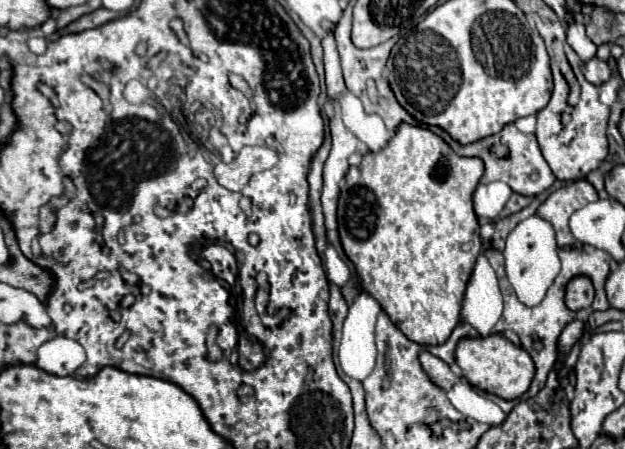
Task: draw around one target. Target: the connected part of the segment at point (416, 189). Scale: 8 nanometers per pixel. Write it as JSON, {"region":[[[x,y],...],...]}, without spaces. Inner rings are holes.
{"region":[[[402,123],[392,137],[392,141],[380,151],[380,153],[366,153],[362,157],[362,163],[358,165],[358,179],[346,179],[346,185],[342,187],[340,201],[338,201],[338,233],[340,233],[340,243],[346,253],[346,257],[354,263],[356,275],[358,275],[358,285],[362,291],[370,293],[380,307],[386,311],[390,321],[414,343],[418,345],[442,345],[450,333],[454,331],[454,325],[460,321],[460,307],[462,307],[462,293],[466,289],[466,281],[470,279],[470,273],[476,265],[476,259],[482,251],[482,239],[480,239],[480,225],[476,221],[474,209],[472,209],[472,193],[484,173],[484,163],[476,157],[460,157],[456,155],[438,135],[434,135],[428,129],[422,127],[410,127]]]}

